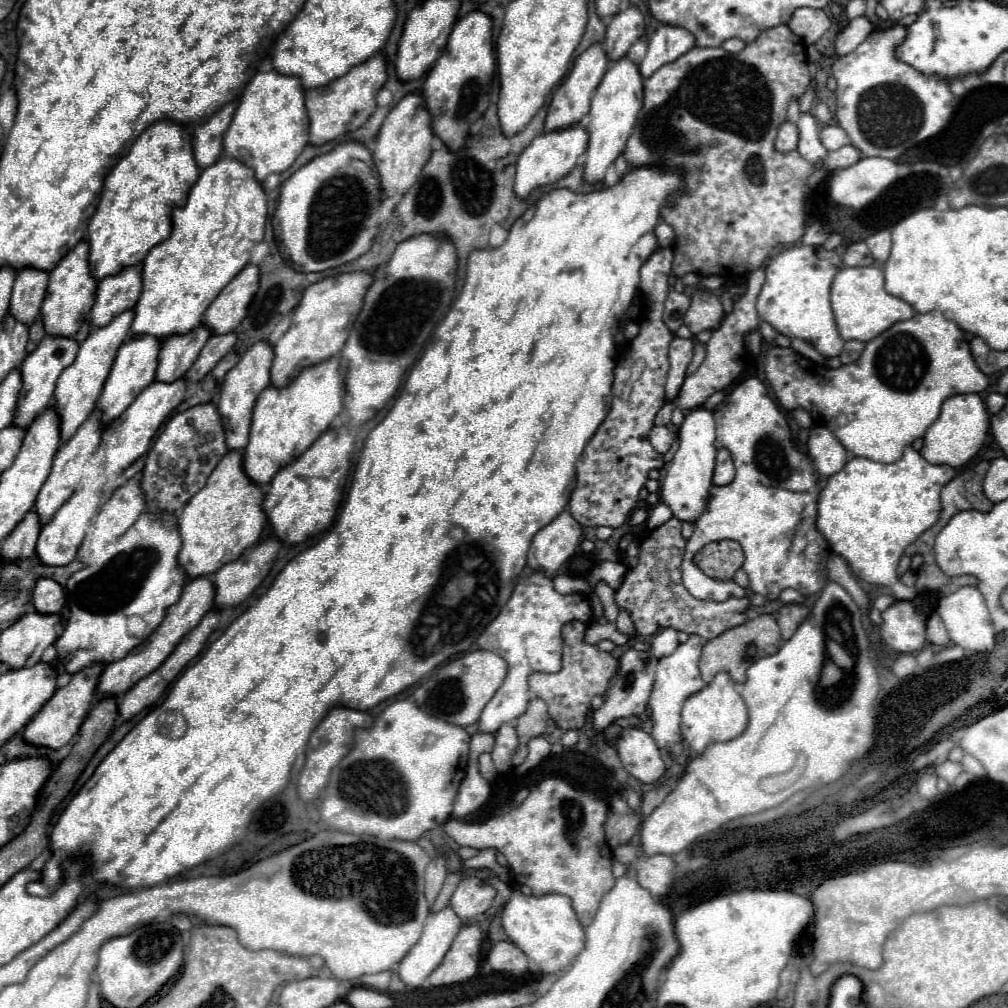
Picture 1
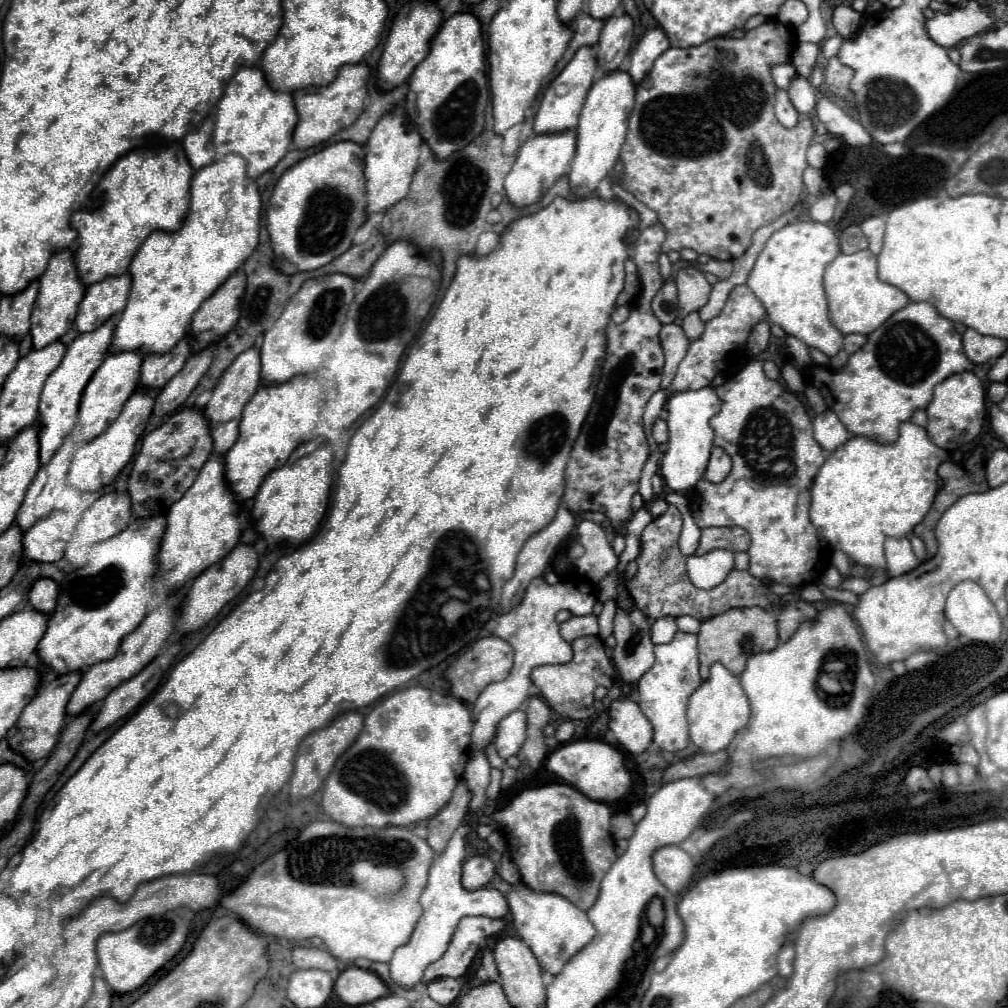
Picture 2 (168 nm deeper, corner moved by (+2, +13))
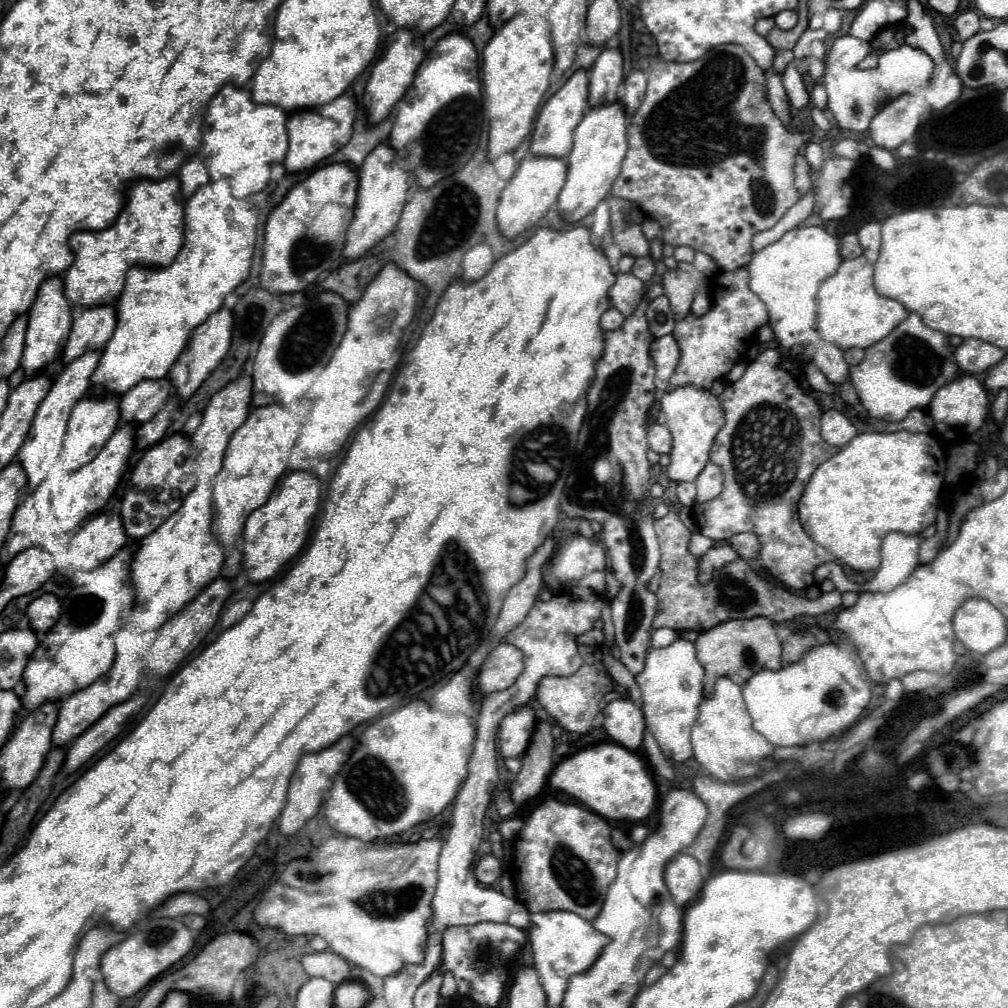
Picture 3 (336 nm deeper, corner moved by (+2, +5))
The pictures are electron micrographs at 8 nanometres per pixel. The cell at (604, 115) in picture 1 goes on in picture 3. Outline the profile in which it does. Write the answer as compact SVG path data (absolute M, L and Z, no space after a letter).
M619 103L593 107L583 117L583 121L577 125L577 129L573 133L573 149L567 157L567 179L565 179L565 185L563 185L559 199L557 199L559 215L563 217L563 221L567 221L567 223L581 221L609 195L609 189L621 171L621 161L625 159L625 153L627 153L627 137L625 135L627 135L627 115Z

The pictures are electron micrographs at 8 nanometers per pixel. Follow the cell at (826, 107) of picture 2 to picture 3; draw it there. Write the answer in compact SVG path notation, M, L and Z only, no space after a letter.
M821 83L813 85L813 89L811 89L811 103L815 107L823 107L825 109L825 105L827 105L827 93L825 93L825 87Z

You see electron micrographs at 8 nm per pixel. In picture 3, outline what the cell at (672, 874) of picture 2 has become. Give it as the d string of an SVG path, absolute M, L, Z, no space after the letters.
M679 853L665 867L665 883L675 905L687 907L691 901L699 897L703 885L703 877L699 873L699 861L691 855Z

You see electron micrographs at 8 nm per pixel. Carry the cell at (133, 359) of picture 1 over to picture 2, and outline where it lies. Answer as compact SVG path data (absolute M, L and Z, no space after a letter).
M131 351L131 353L109 353L101 367L95 371L91 377L89 385L83 391L81 405L79 405L79 439L89 441L91 437L97 437L119 417L119 409L123 409L127 397L137 389L139 383L139 369L143 363L143 353L141 351Z

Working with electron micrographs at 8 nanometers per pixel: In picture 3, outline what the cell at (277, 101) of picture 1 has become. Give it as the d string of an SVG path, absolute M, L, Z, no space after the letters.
M225 85L209 103L205 115L205 125L201 125L201 149L197 157L203 161L209 171L211 181L229 179L235 199L259 193L267 187L271 167L281 163L287 153L287 115L275 105L259 105L251 101L247 89L237 89Z

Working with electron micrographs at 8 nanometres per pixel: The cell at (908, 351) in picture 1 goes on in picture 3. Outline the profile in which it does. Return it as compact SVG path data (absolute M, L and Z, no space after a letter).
M909 313L909 317L885 339L865 349L865 359L851 367L851 381L871 417L883 421L901 421L911 409L925 409L935 391L955 373L957 367L949 351L947 335L923 325L917 313Z

